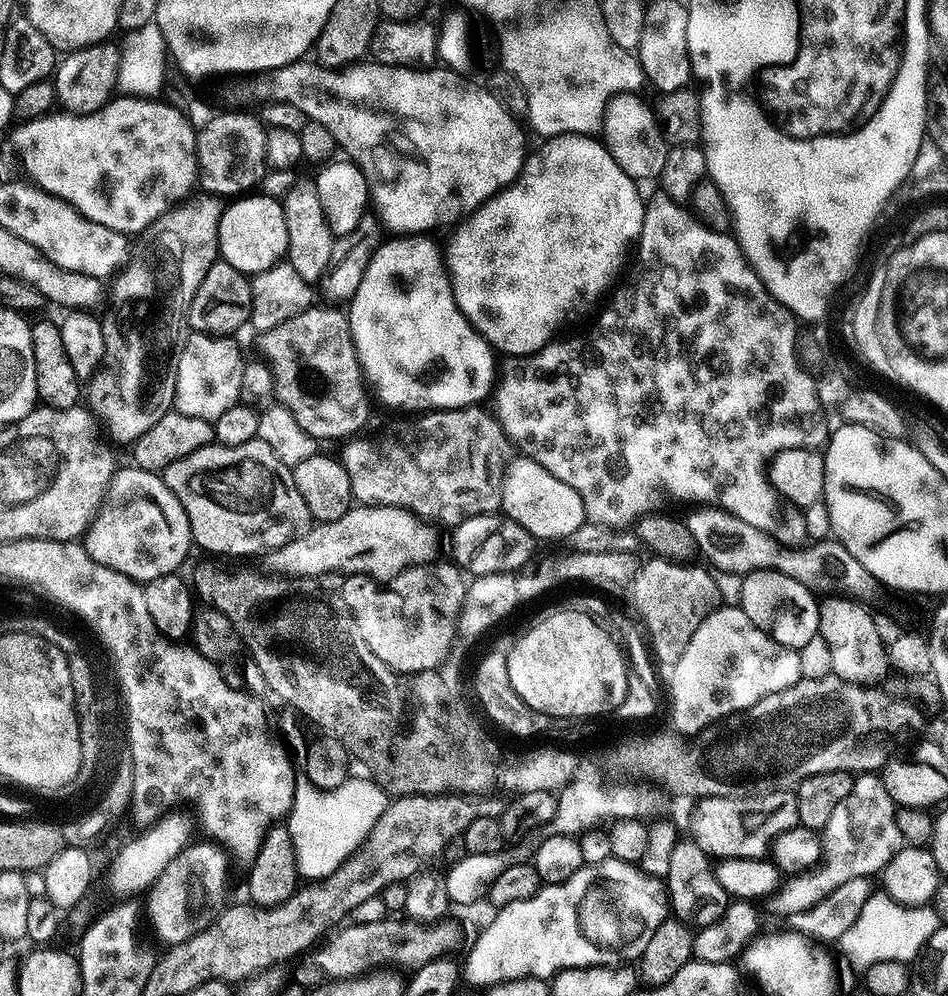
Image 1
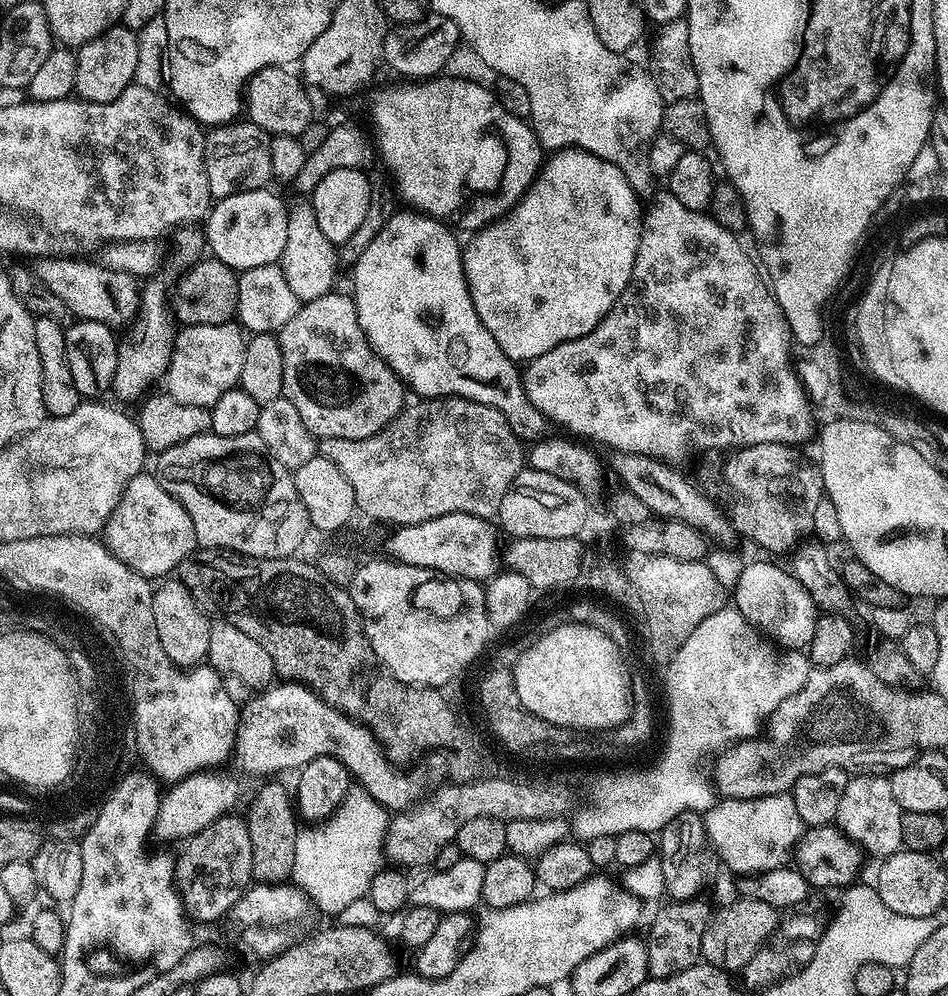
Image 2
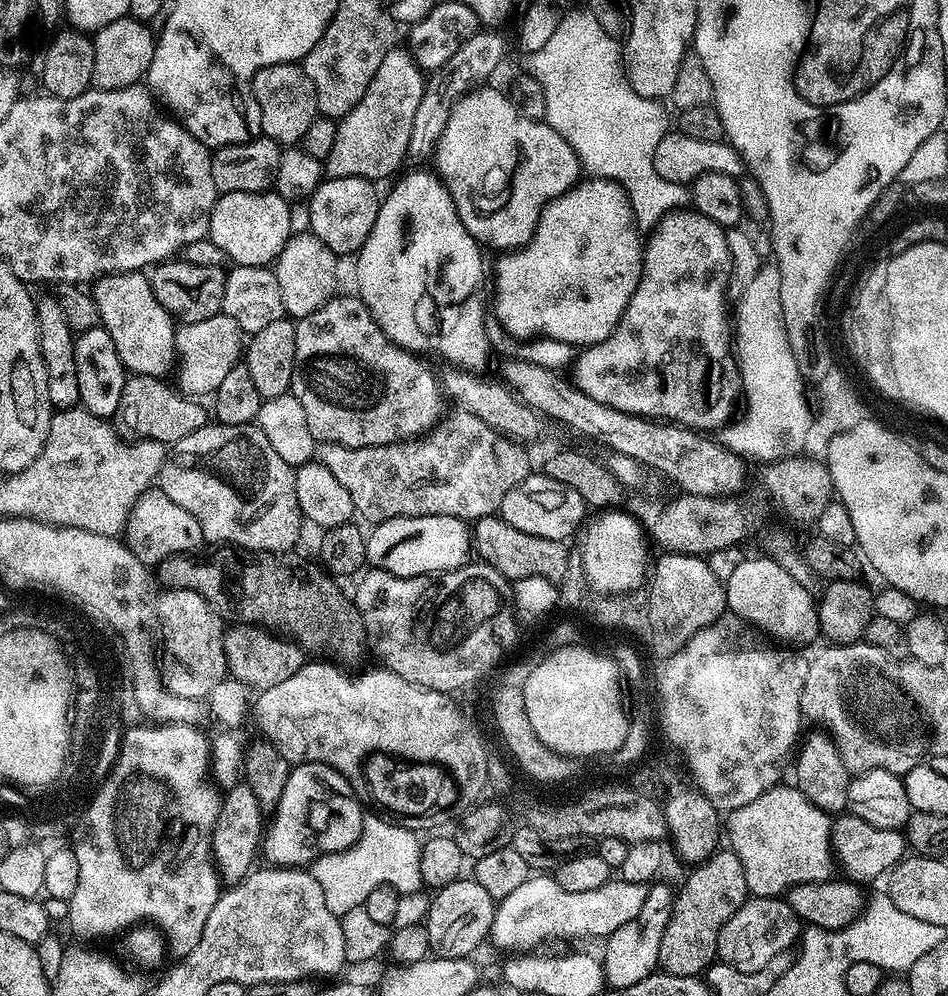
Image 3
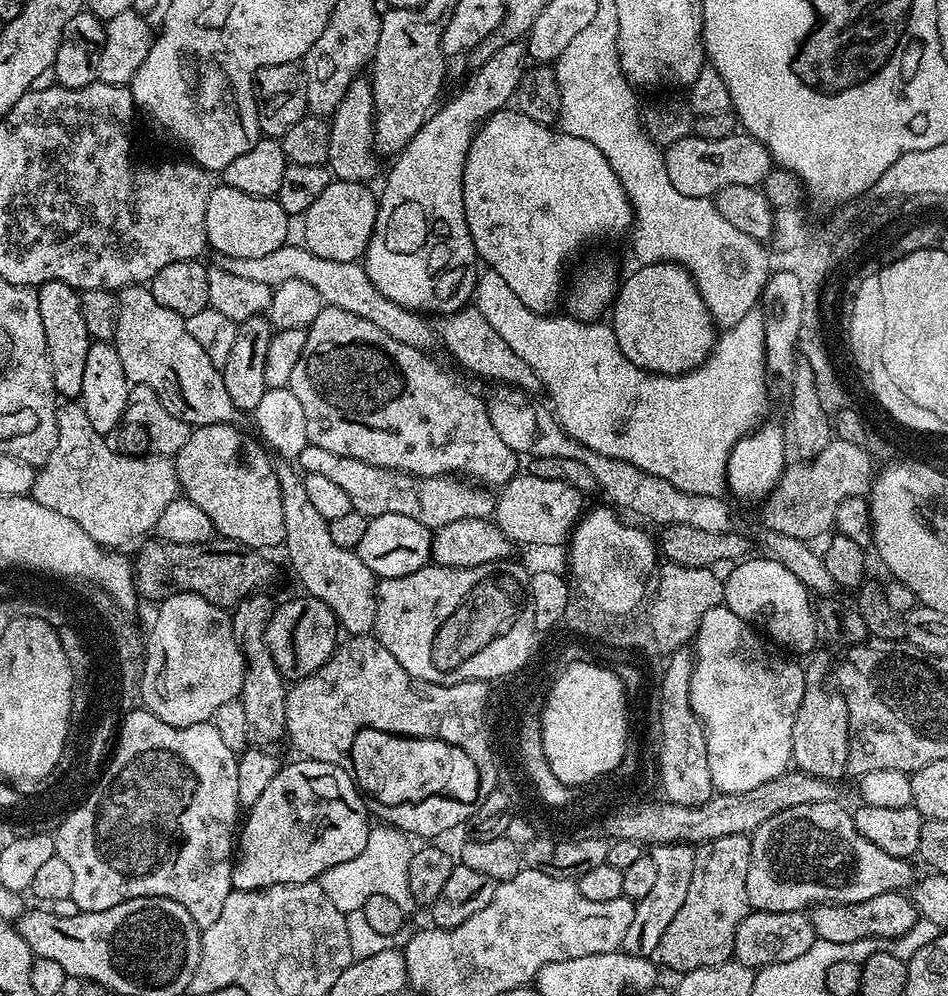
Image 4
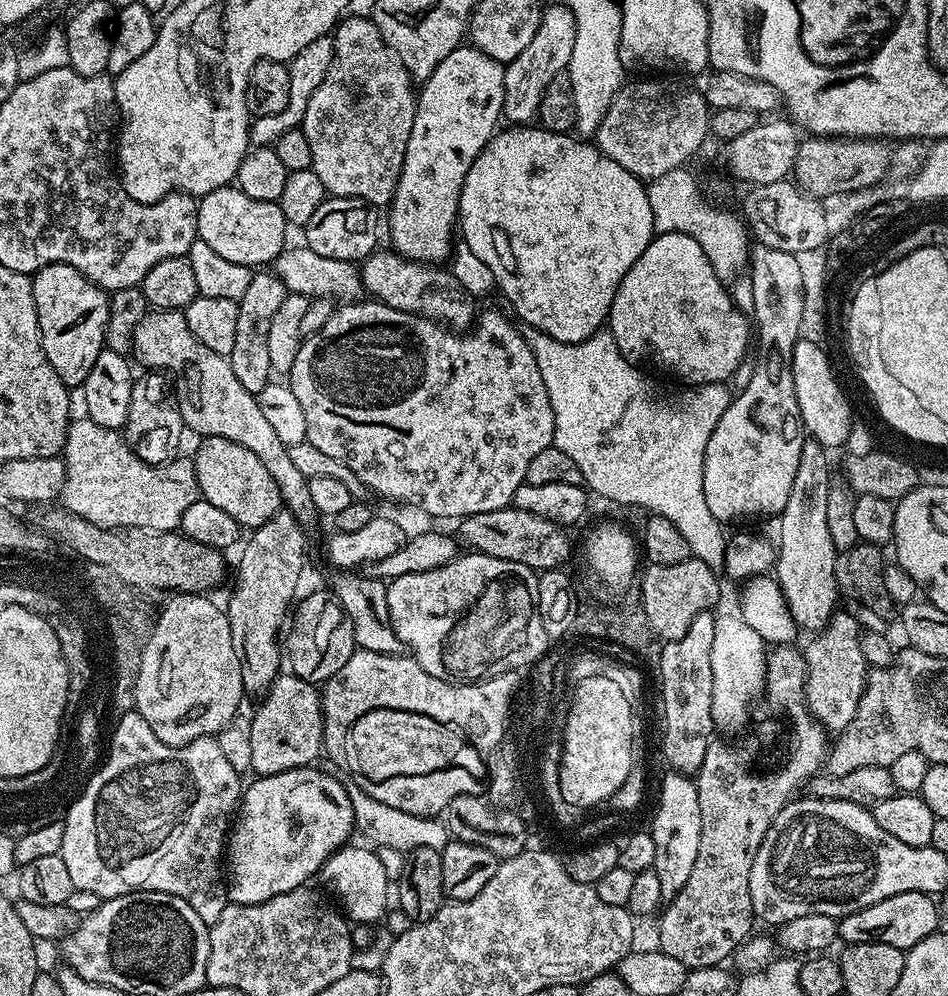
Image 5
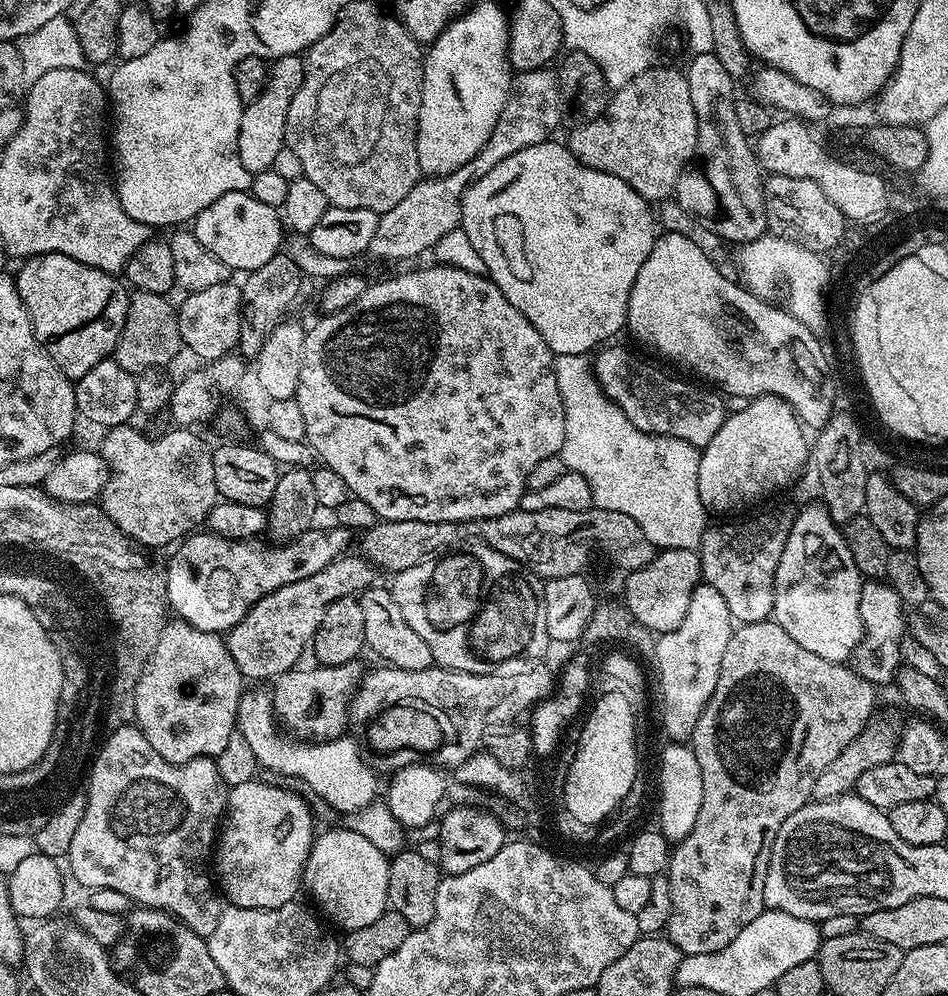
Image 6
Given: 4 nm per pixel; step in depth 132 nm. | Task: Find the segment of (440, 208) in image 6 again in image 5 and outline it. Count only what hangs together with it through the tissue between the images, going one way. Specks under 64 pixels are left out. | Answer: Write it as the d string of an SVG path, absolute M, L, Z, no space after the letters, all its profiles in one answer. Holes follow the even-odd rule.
M556 2L543 9L538 22L538 30L530 46L518 54L510 63L504 65L504 111L503 119L512 126L528 126L539 117L542 94L546 86L566 71L570 54L574 54L574 34L576 19L572 10L562 2Z

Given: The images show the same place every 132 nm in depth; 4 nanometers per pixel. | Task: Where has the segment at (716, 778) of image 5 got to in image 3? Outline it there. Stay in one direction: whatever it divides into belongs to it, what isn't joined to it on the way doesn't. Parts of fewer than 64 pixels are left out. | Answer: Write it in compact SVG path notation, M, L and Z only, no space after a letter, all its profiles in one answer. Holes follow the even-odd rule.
M717 850L691 869L684 885L676 892L670 922L662 934L659 967L670 976L695 976L707 973L717 959L718 934L727 920L749 899L746 874L738 854Z

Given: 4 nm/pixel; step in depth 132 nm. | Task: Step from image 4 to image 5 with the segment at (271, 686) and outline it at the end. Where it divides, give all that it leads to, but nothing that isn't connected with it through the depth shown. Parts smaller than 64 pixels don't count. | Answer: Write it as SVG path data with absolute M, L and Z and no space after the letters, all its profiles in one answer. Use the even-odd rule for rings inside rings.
M281 510L270 518L270 522L251 529L249 536L252 537L243 541L240 573L236 576L236 589L226 603L226 611L230 638L234 638L234 650L242 666L244 690L249 697L263 697L276 677L281 675L282 629L289 619L300 579L304 576L304 532L305 525L294 513Z

